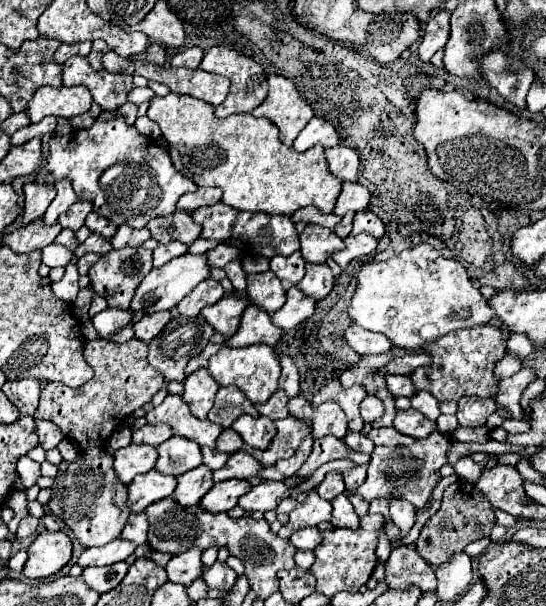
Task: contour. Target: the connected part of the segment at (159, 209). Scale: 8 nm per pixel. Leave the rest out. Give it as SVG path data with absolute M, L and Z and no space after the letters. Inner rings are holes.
M117 114L111 120L97 118L93 122L93 126L87 128L87 130L71 130L65 136L53 134L51 140L49 140L49 152L51 152L49 154L49 160L47 160L47 164L43 164L37 170L35 182L39 182L39 184L53 184L59 178L69 178L71 184L73 184L73 190L75 190L77 198L79 200L93 202L93 210L97 214L105 216L107 220L111 220L117 226L127 224L131 228L143 228L155 216L173 214L175 212L175 204L177 204L177 200L179 200L181 194L187 194L187 192L195 192L197 190L197 186L189 178L185 178L183 174L179 174L177 170L173 170L169 152L165 148L159 148L155 144L155 140L149 140L147 136L139 134L133 126L129 126L125 122L125 118L121 114ZM109 168L113 168L115 172L113 172L113 176L111 176L109 182L103 182L101 178L103 178L103 174Z

